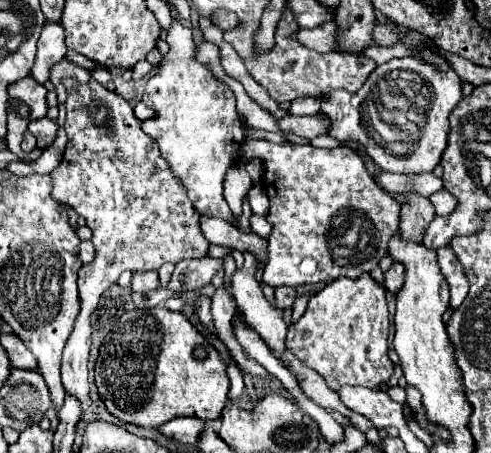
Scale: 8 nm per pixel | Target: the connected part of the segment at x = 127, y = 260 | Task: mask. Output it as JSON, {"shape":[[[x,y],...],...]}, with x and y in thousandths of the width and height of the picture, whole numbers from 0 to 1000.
{"shape":[[[134,170],[126,188],[138,201],[134,223],[134,267],[130,289],[138,302],[122,364],[106,377],[106,435],[110,444],[147,457],[163,479],[175,483],[175,497],[187,510],[183,532],[191,536],[196,567],[179,585],[167,585],[159,598],[159,642],[163,642],[163,695],[155,704],[151,731],[134,757],[126,792],[126,845],[138,872],[155,876],[167,894],[167,912],[183,898],[179,876],[179,775],[183,775],[183,695],[200,673],[204,651],[240,616],[248,598],[310,598],[330,581],[363,581],[375,572],[407,572],[420,563],[428,536],[411,523],[407,475],[379,435],[375,408],[354,391],[346,364],[330,347],[322,316],[289,289],[289,267],[273,258],[269,236],[257,219],[216,196],[200,179],[183,174],[179,183],[151,179]]]}

